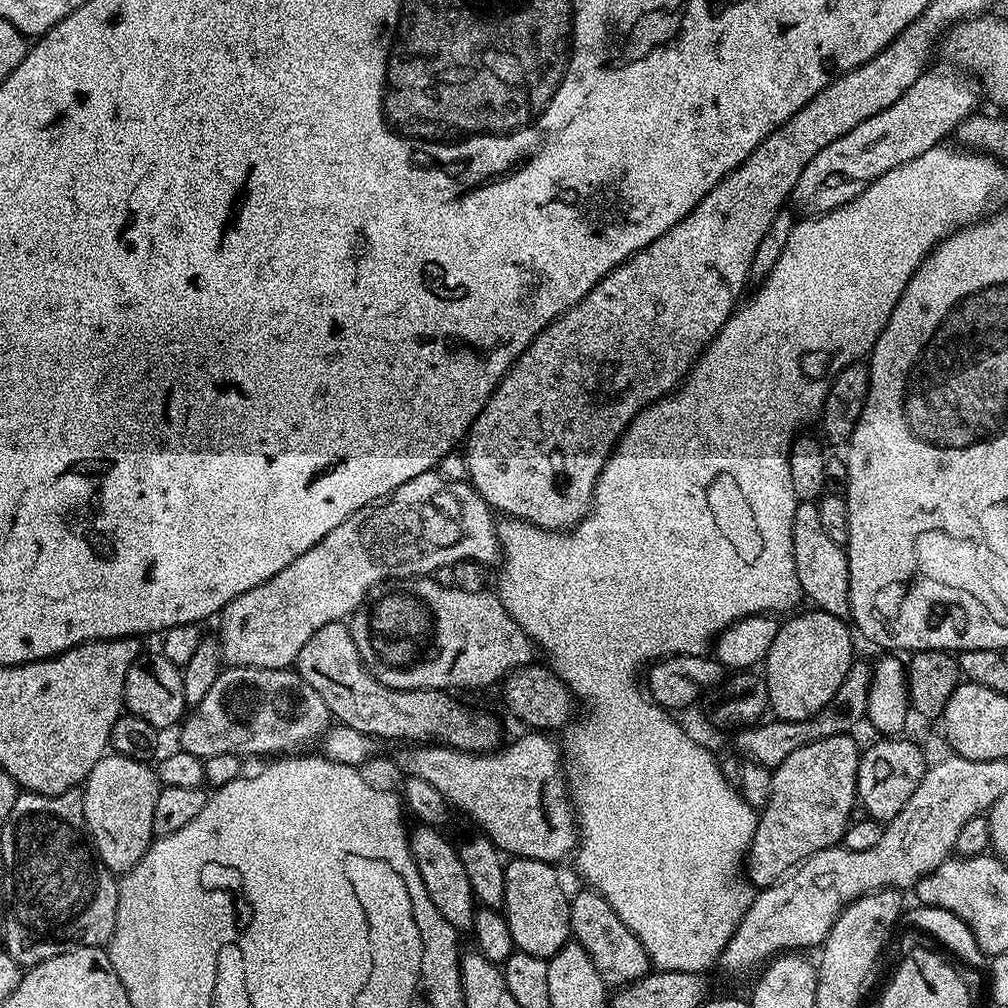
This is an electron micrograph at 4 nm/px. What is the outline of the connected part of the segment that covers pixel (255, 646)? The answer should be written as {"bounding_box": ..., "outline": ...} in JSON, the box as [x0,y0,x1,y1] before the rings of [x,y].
{"bounding_box":[219,512,365,668],"outline":[[[355,512],[346,522],[334,526],[322,542],[310,546],[306,554],[294,558],[286,570],[278,570],[274,578],[254,586],[254,590],[246,590],[246,594],[238,594],[219,613],[220,654],[225,665],[234,668],[292,668],[298,654],[306,642],[310,642],[310,634],[322,630],[326,622],[335,620],[347,621],[352,613],[365,603],[360,597],[360,572],[356,572],[356,540],[360,540],[360,532],[356,532],[356,524],[360,524],[360,516]]]}

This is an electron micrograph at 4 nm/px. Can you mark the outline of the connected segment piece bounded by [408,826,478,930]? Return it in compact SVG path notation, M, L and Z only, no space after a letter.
M436 826L413 827L408 845L418 866L418 874L422 874L422 886L426 886L426 894L430 894L430 902L434 902L438 914L442 914L442 918L450 922L452 928L468 930L476 917L478 901L472 892L470 878L466 876L466 866L462 866L457 845L451 844L439 831L443 832Z

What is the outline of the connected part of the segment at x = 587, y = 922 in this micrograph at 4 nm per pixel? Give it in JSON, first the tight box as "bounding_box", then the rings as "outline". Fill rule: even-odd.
{"bounding_box":[570,890,650,986],"outline":[[[595,890],[587,891],[573,895],[570,900],[572,940],[588,951],[605,981],[613,985],[623,986],[640,976],[648,975],[650,961],[642,941],[628,929],[626,922],[622,922],[622,918],[610,906],[606,897]]]}

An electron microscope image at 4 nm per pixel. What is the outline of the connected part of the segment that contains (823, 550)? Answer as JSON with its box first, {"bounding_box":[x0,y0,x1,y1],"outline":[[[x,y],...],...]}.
{"bounding_box":[792,500,851,618],"outline":[[[815,500],[799,501],[794,510],[794,530],[792,531],[792,553],[798,574],[801,593],[813,600],[815,607],[826,614],[841,618],[851,613],[850,606],[850,566],[845,545],[833,542],[826,534],[818,518]]]}

